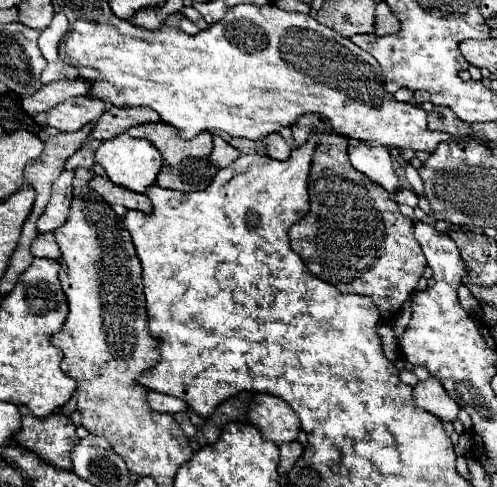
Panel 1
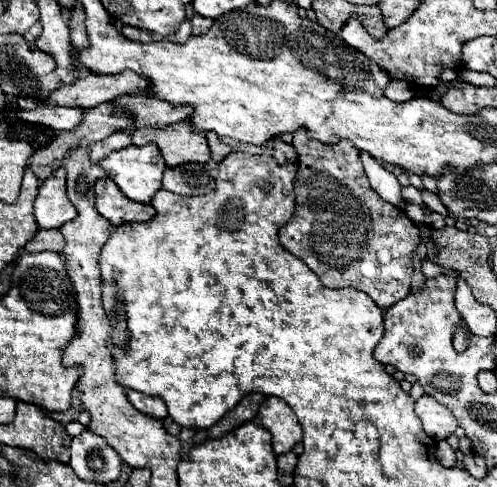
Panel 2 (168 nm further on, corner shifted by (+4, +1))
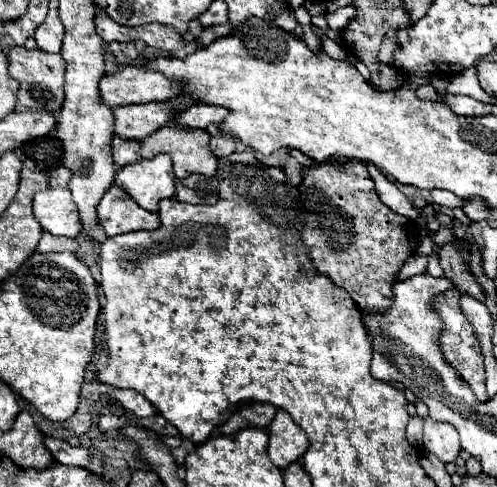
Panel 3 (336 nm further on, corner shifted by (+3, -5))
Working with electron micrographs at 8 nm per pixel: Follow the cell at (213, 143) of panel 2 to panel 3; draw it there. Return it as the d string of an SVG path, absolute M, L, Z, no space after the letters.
M210 124L206 130L208 130L210 136L212 136L212 140L210 140L210 150L214 152L214 156L222 158L222 156L230 156L230 154L234 152L234 136L222 134L218 124Z

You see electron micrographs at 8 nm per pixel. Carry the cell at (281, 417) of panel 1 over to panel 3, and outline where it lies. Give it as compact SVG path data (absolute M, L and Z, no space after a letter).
M278 410L276 418L268 426L268 436L268 456L280 470L304 456L310 446L306 432L284 410Z

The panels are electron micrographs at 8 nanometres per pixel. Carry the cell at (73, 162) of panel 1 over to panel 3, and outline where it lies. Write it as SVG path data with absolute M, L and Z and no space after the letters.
M114 136L112 154L114 154L116 168L122 168L126 164L136 164L136 162L142 160L142 156L140 156L140 140L126 140L126 138Z

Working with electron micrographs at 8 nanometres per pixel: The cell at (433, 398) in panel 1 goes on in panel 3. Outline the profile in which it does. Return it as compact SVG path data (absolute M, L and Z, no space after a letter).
M428 418L424 420L424 448L436 454L444 464L450 464L458 458L460 440L450 424Z

